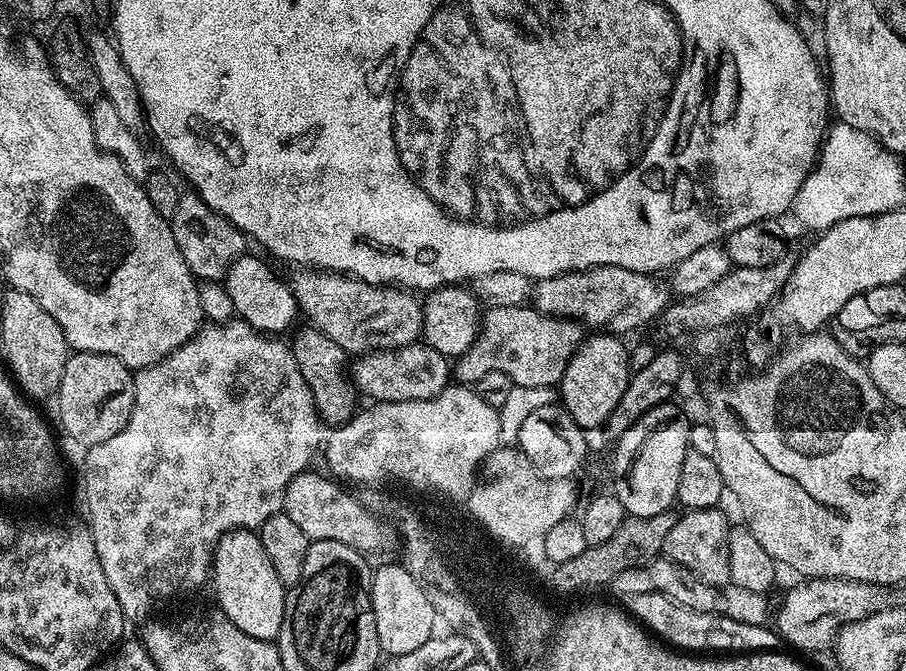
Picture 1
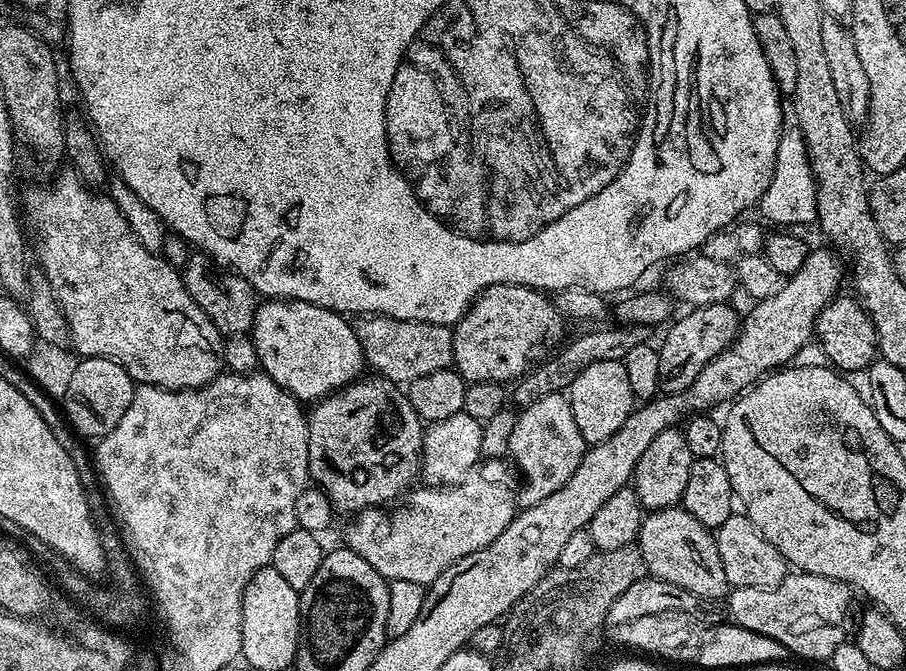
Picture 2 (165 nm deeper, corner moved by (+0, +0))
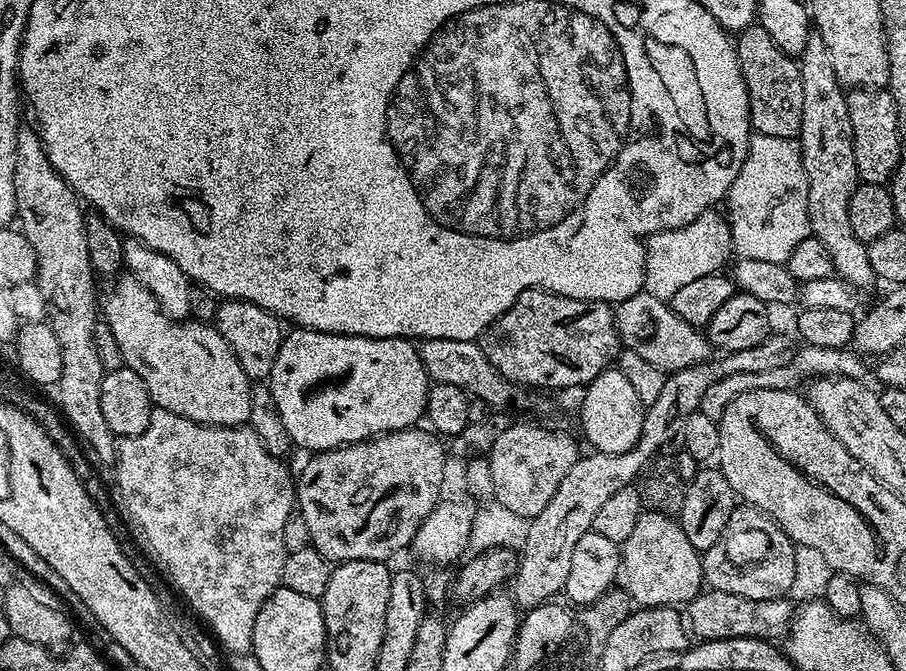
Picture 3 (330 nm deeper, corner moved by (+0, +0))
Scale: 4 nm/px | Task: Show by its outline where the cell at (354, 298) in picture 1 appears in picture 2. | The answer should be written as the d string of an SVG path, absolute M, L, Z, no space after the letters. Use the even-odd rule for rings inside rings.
M368 314L357 319L356 337L364 351L364 359L373 373L397 386L407 386L426 374L452 368L452 328L447 324L427 324L413 320L395 320L389 316Z

